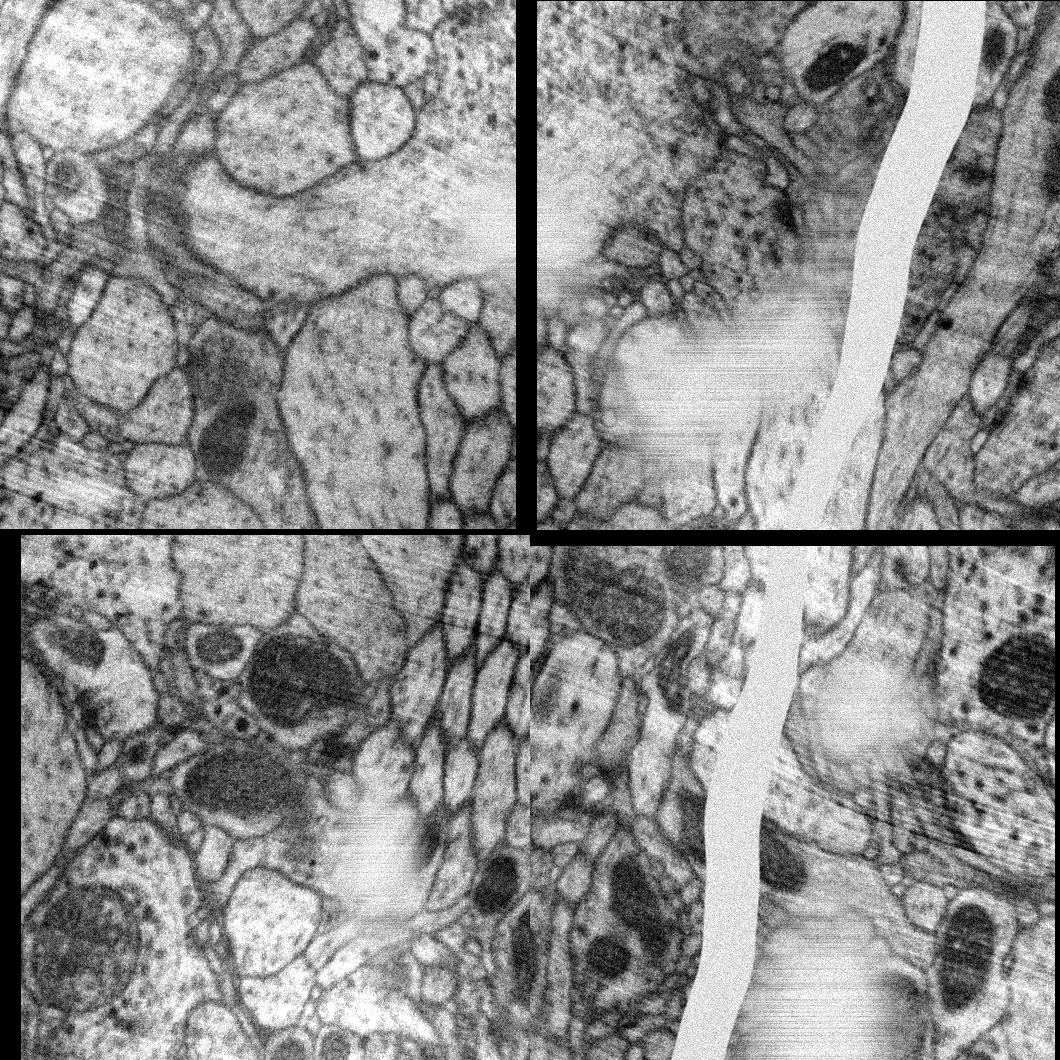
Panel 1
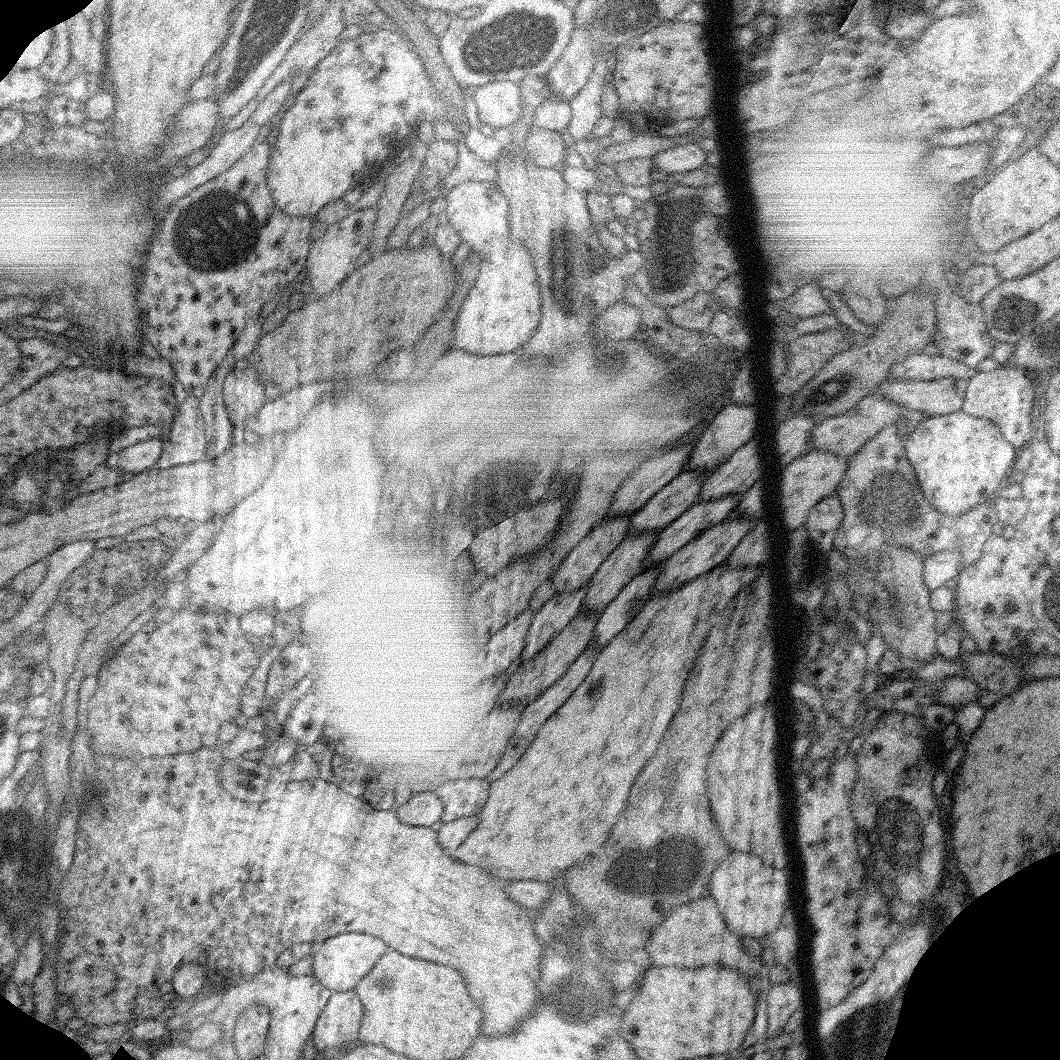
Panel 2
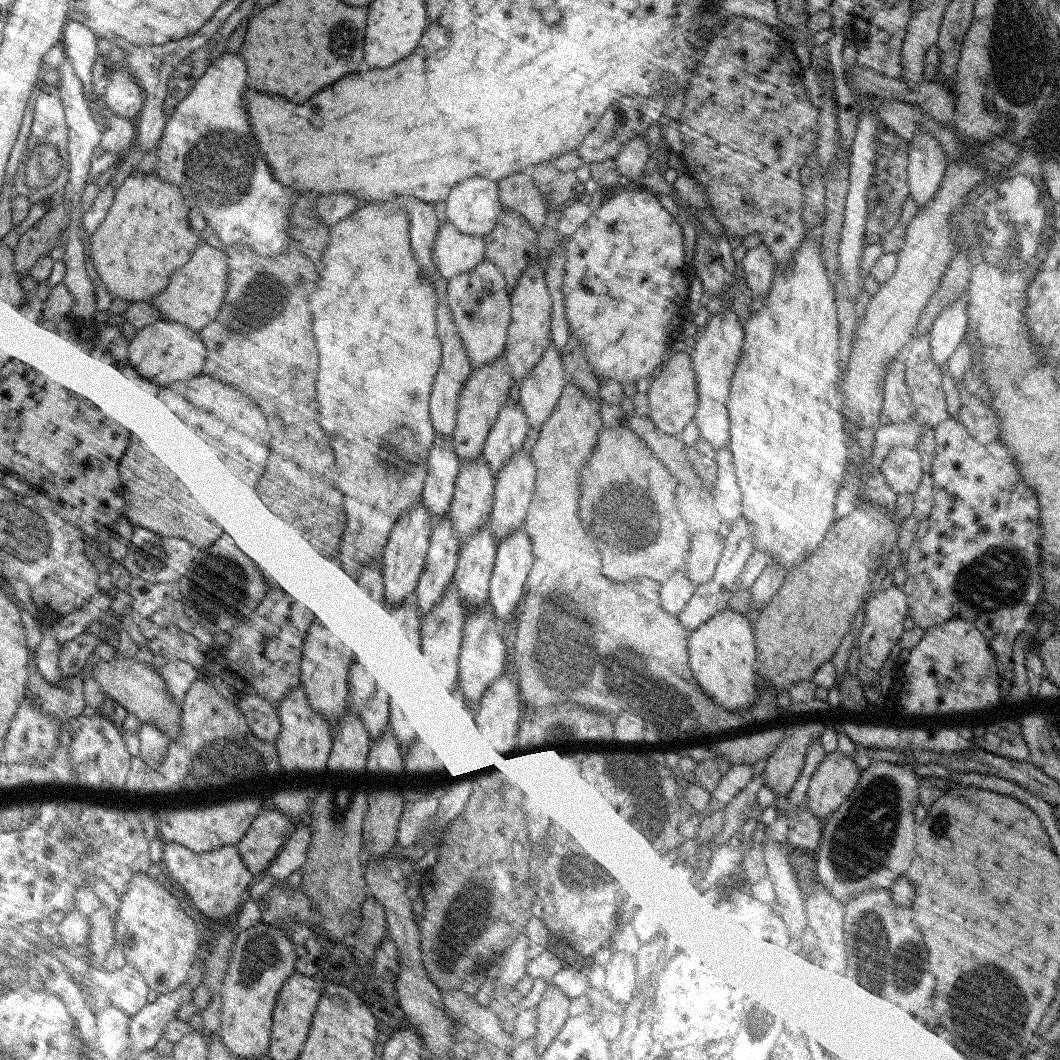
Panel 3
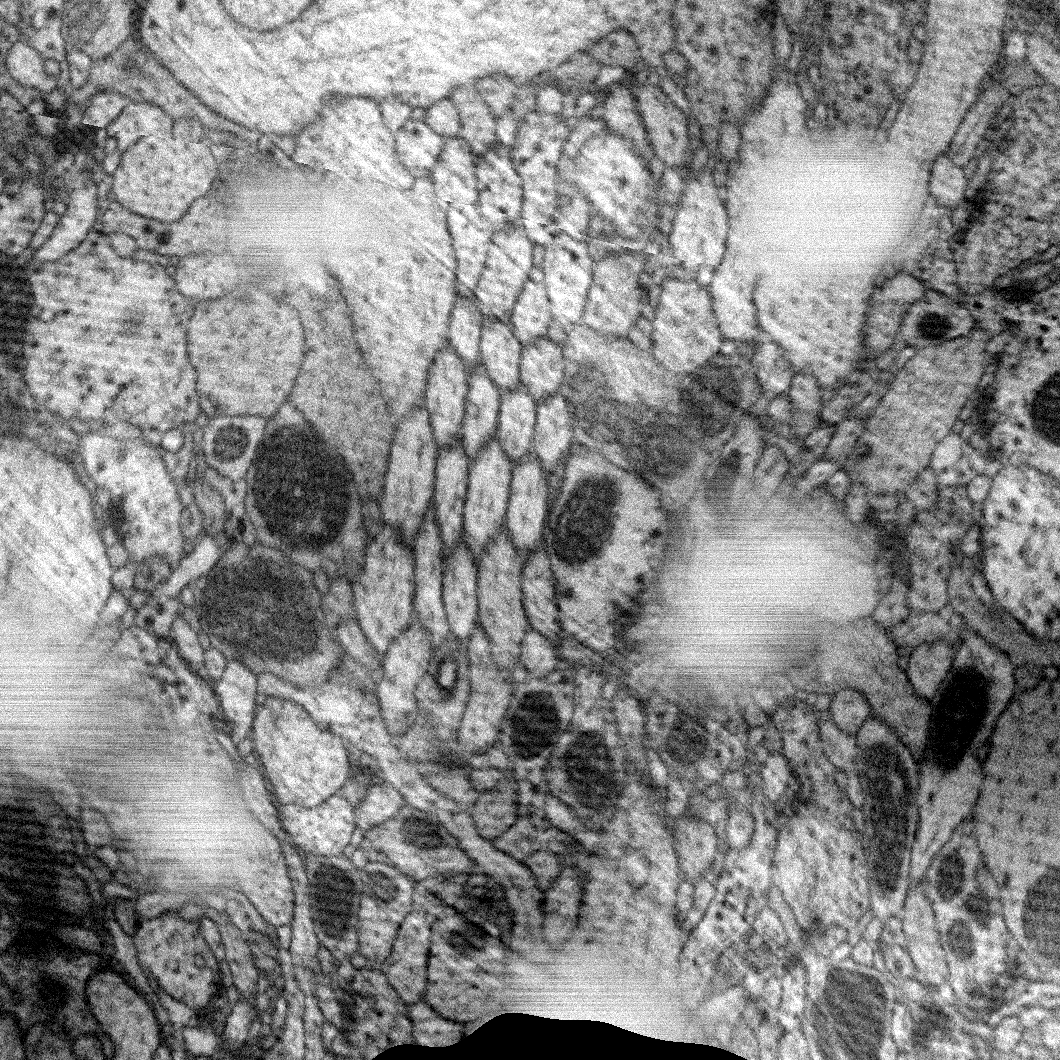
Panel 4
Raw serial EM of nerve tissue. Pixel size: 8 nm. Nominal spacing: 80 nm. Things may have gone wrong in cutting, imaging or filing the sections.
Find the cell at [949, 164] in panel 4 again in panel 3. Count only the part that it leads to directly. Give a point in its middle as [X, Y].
[951, 327]

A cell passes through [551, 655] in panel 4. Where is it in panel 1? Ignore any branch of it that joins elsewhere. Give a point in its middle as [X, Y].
[523, 827]

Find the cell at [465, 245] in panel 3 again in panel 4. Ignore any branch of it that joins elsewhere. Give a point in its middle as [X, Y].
[419, 146]

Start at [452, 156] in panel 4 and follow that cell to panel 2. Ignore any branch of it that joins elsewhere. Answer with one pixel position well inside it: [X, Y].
[476, 754]

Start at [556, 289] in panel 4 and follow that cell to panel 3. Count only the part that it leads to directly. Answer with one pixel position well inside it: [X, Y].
[540, 392]

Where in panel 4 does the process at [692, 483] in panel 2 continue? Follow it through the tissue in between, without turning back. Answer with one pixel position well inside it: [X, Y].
[518, 413]

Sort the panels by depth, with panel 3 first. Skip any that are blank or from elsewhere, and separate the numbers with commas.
3, 2, 1, 4

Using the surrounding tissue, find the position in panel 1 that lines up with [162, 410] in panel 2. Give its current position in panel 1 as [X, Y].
[990, 459]

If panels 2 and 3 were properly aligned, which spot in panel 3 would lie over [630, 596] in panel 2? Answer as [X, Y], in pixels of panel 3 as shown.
[438, 469]

